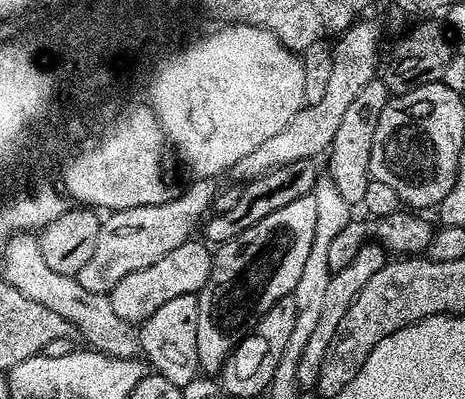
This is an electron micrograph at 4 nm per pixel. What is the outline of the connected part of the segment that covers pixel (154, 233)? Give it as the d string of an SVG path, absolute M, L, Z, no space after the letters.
M200 177L192 182L196 183L190 184L185 191L183 188L173 199L162 205L142 205L138 209L111 212L100 224L98 245L94 245L94 254L90 256L90 261L86 261L86 265L82 265L82 269L74 276L82 285L82 289L90 289L94 293L103 295L112 291L114 285L118 285L118 281L122 281L122 277L126 277L138 269L146 269L146 265L154 265L154 261L166 257L166 253L178 249L178 245L189 242L195 236L192 234L195 231L197 234L198 228L205 222L218 192L218 187L212 184L215 182L211 178Z

